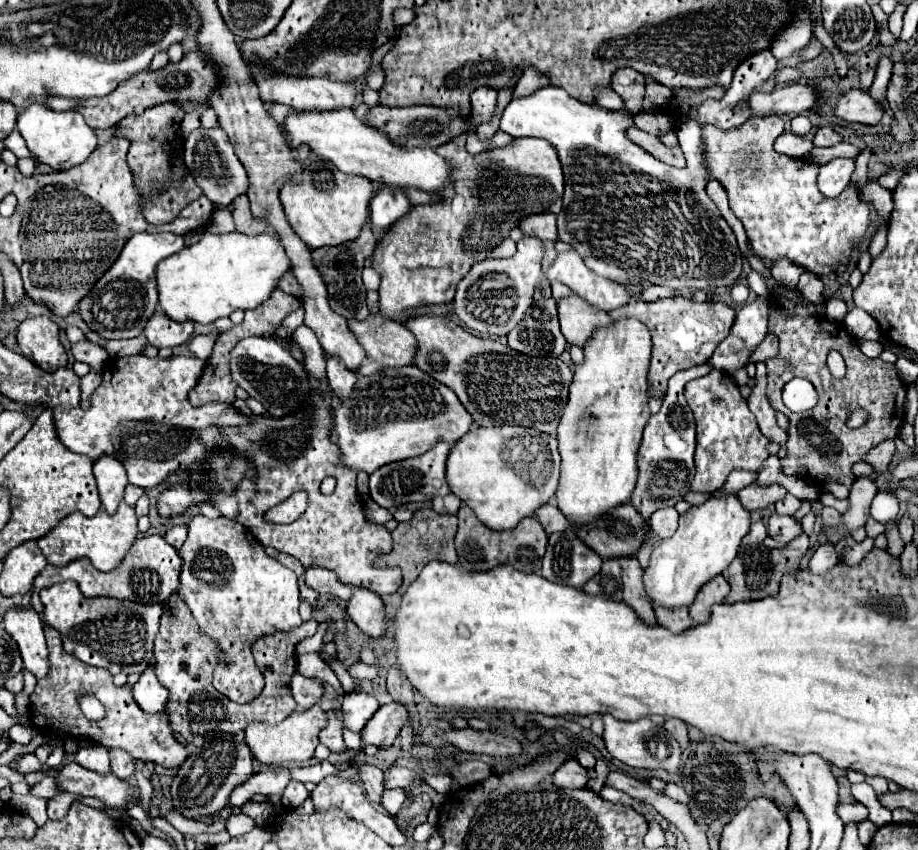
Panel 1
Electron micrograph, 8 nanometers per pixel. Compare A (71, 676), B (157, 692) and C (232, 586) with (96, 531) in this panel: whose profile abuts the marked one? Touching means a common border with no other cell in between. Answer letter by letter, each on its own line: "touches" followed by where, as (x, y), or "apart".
A: apart
B: apart
C: apart

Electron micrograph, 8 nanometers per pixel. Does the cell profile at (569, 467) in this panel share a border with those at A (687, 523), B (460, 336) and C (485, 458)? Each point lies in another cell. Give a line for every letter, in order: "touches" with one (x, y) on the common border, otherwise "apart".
A: apart
B: touches (568, 395)
C: touches (559, 466)

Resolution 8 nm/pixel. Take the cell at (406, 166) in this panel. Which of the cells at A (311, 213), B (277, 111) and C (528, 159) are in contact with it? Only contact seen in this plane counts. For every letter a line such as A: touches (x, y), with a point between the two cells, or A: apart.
A: touches (344, 171)
B: touches (285, 117)
C: touches (445, 159)

